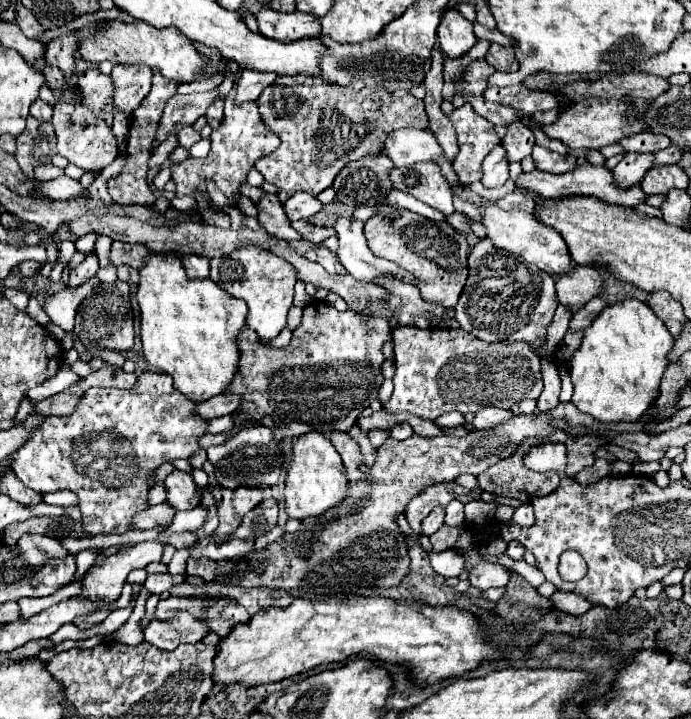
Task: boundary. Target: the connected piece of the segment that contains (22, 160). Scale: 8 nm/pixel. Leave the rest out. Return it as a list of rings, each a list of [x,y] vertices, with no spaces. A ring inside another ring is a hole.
[[[32,116],[28,118],[26,130],[16,138],[18,150],[14,154],[20,170],[26,178],[34,178],[34,168],[42,164],[50,164],[50,160],[58,154],[56,136],[52,124],[38,124]]]

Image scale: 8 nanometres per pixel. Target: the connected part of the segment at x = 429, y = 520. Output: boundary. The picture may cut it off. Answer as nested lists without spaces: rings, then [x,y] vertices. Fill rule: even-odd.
[[[436,508],[432,514],[428,514],[424,520],[422,520],[422,526],[420,526],[420,534],[422,536],[432,536],[434,532],[438,532],[438,528],[444,524],[444,508]]]

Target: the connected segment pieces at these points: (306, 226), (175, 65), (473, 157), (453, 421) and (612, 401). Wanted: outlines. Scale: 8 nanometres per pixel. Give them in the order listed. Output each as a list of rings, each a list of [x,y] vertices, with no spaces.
[[[298,220],[298,222],[294,222],[292,228],[302,236],[302,240],[306,240],[306,242],[310,242],[310,244],[320,244],[324,238],[334,236],[334,230],[332,230],[332,228],[312,226],[312,224],[306,222],[306,220]]]
[[[110,20],[106,24],[106,32],[78,42],[78,52],[92,64],[100,64],[104,60],[110,60],[114,64],[146,64],[150,68],[158,68],[164,78],[178,82],[192,82],[196,68],[204,64],[204,58],[194,50],[192,42],[182,36],[182,32],[178,32],[176,28],[154,28],[144,20],[132,24]]]
[[[466,102],[462,108],[456,108],[450,116],[450,122],[458,136],[460,152],[454,158],[454,168],[462,184],[472,184],[482,180],[482,160],[498,142],[494,124],[478,116],[472,106]]]
[[[446,412],[446,414],[442,414],[442,416],[436,420],[436,424],[442,426],[442,428],[460,428],[460,426],[464,426],[466,422],[464,422],[464,418],[462,418],[460,412]]]
[[[640,300],[608,304],[584,330],[582,344],[572,354],[572,402],[580,412],[604,424],[638,422],[658,396],[660,378],[668,366],[666,354],[672,346],[674,336],[648,304]]]

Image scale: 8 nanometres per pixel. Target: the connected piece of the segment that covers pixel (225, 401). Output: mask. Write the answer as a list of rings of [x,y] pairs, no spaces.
[[[224,394],[224,396],[214,396],[210,400],[198,402],[196,412],[198,412],[198,416],[204,416],[204,420],[212,420],[218,416],[232,414],[238,408],[238,404],[240,404],[240,396]]]

